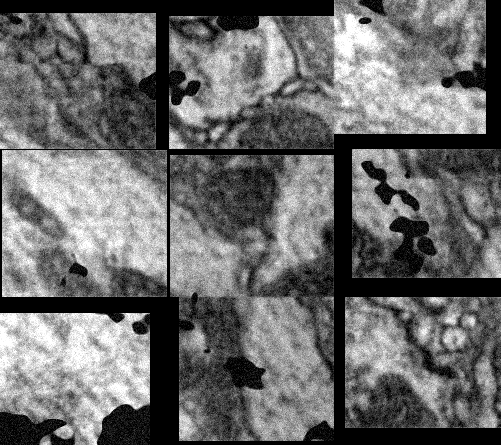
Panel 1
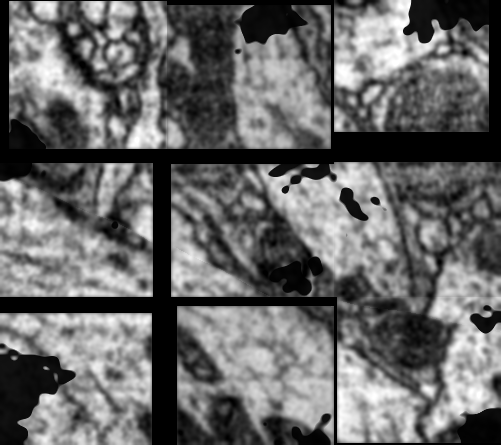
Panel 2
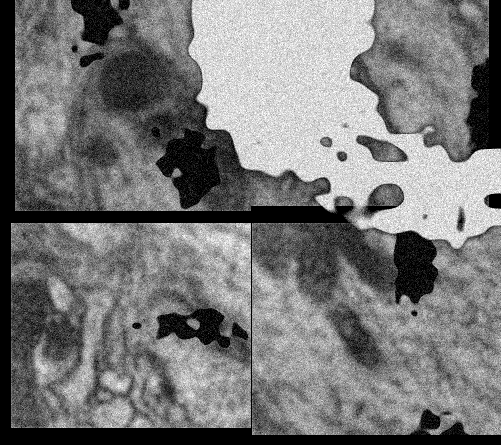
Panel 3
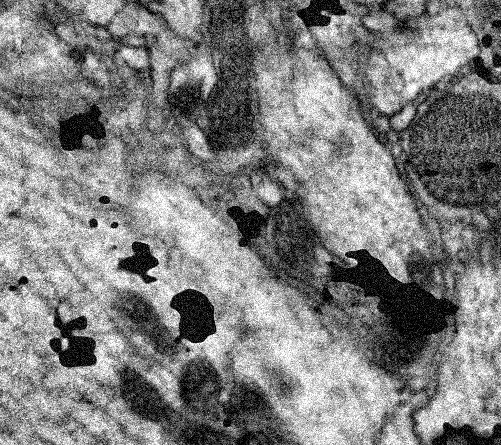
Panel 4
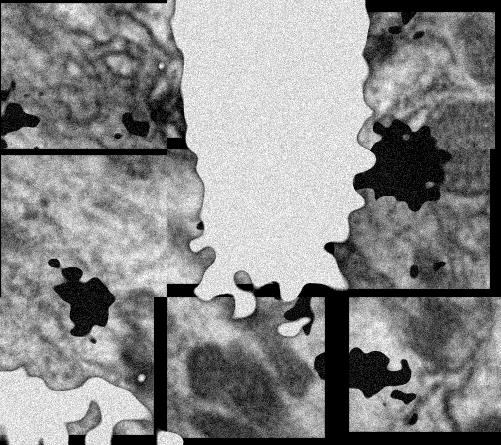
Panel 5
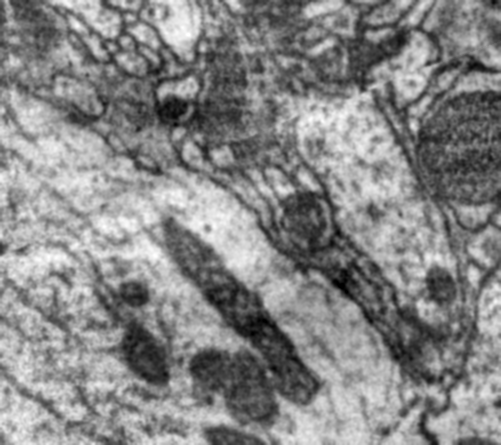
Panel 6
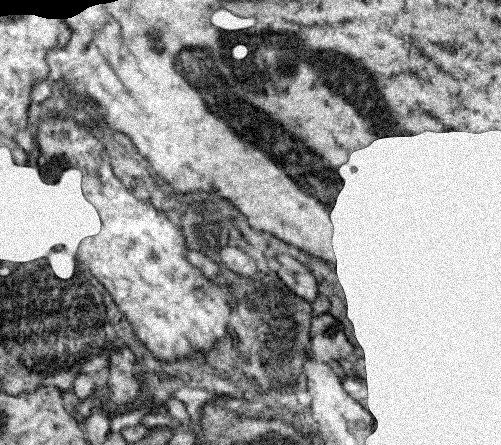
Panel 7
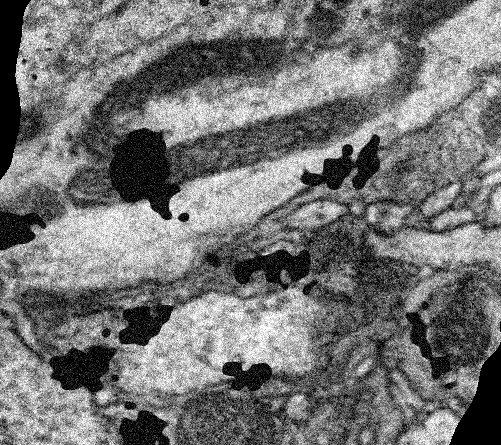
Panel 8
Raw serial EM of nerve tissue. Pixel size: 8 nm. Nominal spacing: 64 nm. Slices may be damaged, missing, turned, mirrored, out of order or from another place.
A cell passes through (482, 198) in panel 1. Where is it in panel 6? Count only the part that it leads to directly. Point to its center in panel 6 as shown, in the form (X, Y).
(488, 246)

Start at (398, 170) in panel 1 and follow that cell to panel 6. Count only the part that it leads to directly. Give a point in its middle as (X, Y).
(379, 207)

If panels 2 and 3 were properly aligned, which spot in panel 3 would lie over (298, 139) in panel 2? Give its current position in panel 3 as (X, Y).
(414, 58)

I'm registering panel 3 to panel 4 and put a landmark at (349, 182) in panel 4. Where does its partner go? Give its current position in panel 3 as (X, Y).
(387, 13)

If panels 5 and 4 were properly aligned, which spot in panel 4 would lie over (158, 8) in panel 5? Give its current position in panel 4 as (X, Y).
(176, 1)

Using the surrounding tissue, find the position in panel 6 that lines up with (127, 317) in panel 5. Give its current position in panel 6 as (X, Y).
(134, 328)

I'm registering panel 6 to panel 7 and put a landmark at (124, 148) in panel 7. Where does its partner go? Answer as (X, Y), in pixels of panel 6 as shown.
(378, 310)

